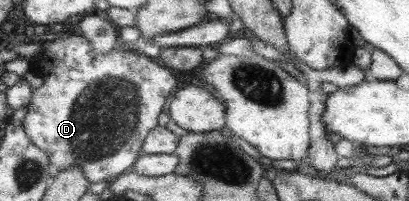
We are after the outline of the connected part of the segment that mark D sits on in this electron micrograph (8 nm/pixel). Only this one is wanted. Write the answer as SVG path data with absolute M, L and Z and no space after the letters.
M76 34L50 42L39 39L36 43L39 55L29 60L28 68L38 72L43 84L33 90L21 121L32 145L48 154L52 174L76 165L90 184L124 172L138 157L142 140L156 126L158 114L166 109L168 94L176 88L174 76L162 64L158 66L150 57L138 56L138 52L120 52L119 47L98 54L82 36Z

